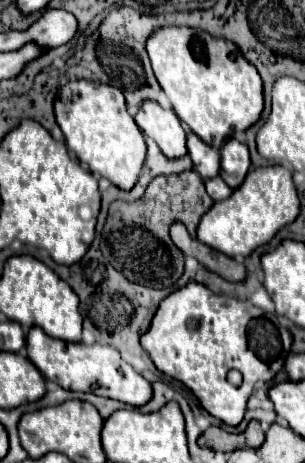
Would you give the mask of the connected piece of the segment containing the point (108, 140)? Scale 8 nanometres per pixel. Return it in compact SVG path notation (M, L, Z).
M70 80L58 88L54 112L68 148L78 156L80 162L88 164L90 172L108 178L122 190L134 188L144 162L146 144L142 130L126 112L124 96L116 88L88 80Z

